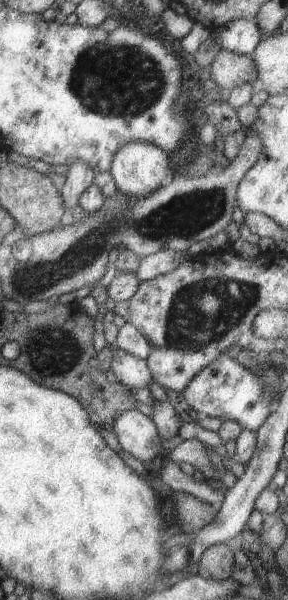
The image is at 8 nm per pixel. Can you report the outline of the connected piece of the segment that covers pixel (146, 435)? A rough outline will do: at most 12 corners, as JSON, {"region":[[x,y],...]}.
{"region":[[136,409],[119,412],[111,430],[140,462],[163,452],[155,424]]}

